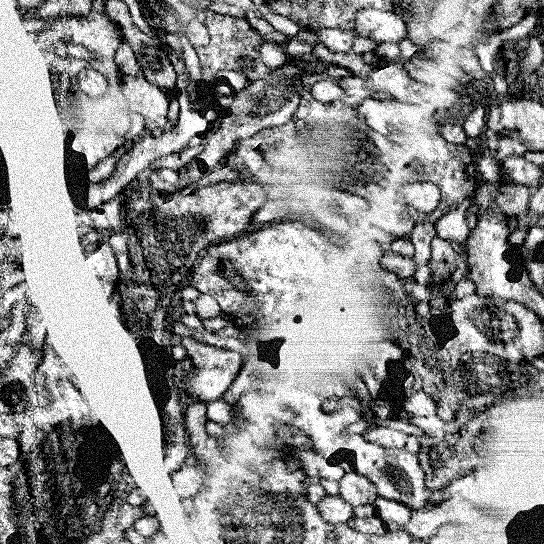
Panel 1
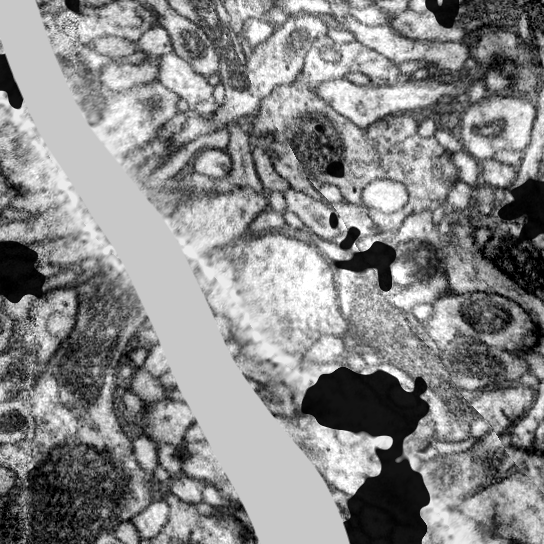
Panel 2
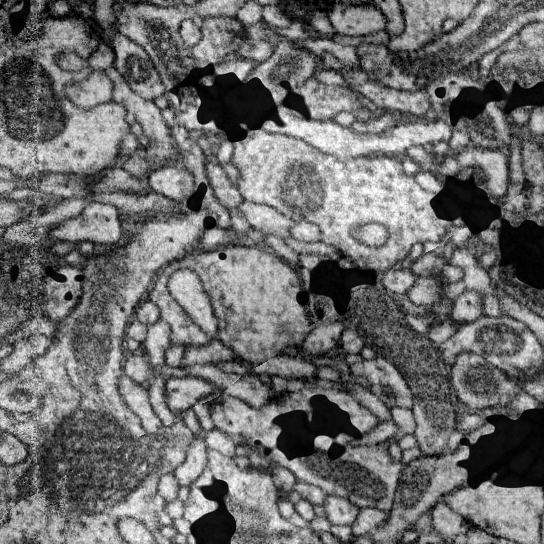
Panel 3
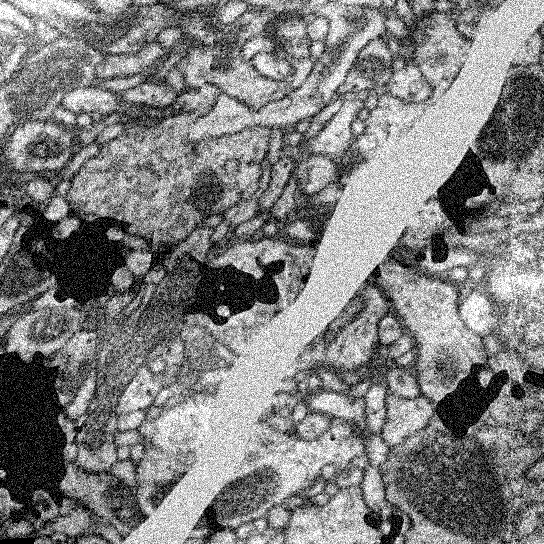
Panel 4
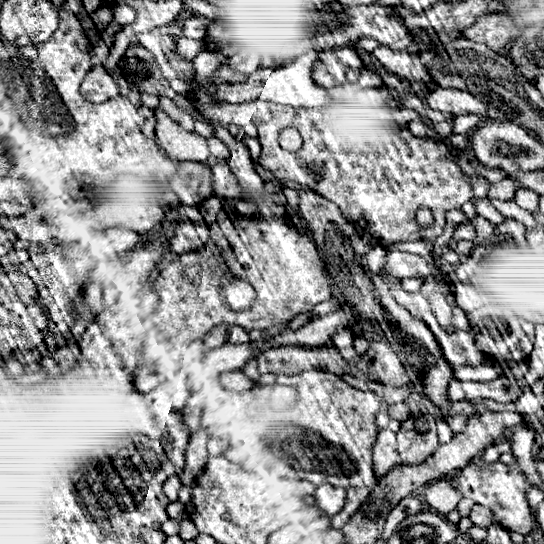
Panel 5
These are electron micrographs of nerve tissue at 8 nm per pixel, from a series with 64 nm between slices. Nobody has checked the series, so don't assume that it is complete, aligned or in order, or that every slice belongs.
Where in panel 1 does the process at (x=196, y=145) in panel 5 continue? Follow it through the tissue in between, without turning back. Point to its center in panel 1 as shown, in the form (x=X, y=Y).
(x=139, y=96)

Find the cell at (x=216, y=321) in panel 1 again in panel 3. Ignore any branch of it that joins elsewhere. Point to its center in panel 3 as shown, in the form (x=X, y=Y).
(x=174, y=356)

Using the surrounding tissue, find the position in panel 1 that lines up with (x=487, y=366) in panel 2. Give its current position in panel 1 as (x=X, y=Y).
(x=499, y=379)

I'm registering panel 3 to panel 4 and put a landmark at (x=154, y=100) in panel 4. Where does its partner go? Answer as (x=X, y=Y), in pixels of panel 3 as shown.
(x=366, y=134)

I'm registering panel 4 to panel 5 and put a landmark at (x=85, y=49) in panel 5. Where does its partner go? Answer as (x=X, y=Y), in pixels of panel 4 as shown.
(x=425, y=50)

